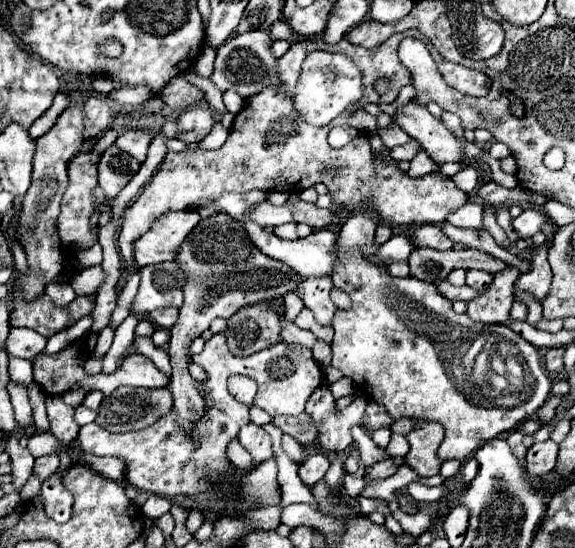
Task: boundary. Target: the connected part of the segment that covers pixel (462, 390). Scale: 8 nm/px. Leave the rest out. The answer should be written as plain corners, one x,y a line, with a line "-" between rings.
360,209
358,213
354,211
350,215
350,219
344,223
340,235
338,235
338,257
342,257
342,261
338,261
338,269
334,269
332,273
332,281
338,289
346,291
348,297
352,299
352,309
348,311
342,311
342,309
336,309
334,313
334,319
332,319
332,327
334,327
334,339
332,339
332,367
340,369
342,375
350,377
362,391
366,391
364,395
380,405
386,407
386,411
394,417
394,419
402,419
402,417
416,417
416,419
424,419
424,421
436,421
444,427
446,431
446,437
438,449
438,457
442,461
446,459
468,459
468,455
472,455
476,449
480,449
486,441
494,439
496,435
500,435
502,431
508,431
508,429
516,429
522,421
530,419
540,407
542,403
548,399
550,395
550,387
552,387
552,381
548,379
546,375
546,369
542,365
542,357
540,357
540,351
536,347
532,347
526,339
518,337
518,333
514,333
512,329
508,329
506,325
482,325
478,321
470,321
470,317
466,313
456,313
452,309
452,301
446,299
438,287
434,283
426,283
426,281
418,281
414,277
392,277
388,273
388,269
382,265
382,263
376,263
376,261
370,261
370,257
374,257
374,249
378,249
378,245
374,243
374,233
376,233
376,227
378,227
378,221
374,217
374,213
370,209

